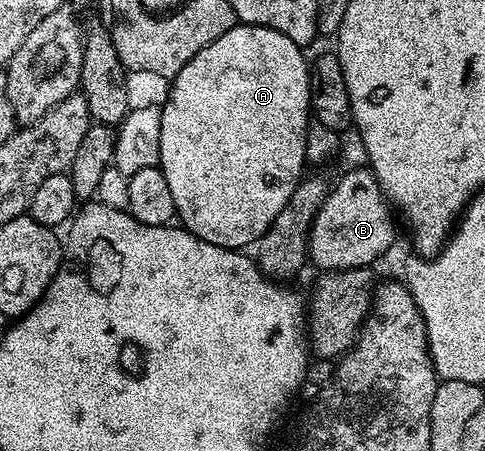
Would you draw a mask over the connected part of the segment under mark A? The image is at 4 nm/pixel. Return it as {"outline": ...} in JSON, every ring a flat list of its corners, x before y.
{"outline":[[252,24,235,25,227,34,211,42,194,54,193,58,186,62,184,68,170,81,171,93,167,101,162,101,161,107,161,158,159,167,165,174,165,182,169,182,169,190,173,193,173,206,178,223,187,231,193,233,198,240,209,242,213,246,222,248,234,248,236,250,247,250,254,245,256,240,269,230,273,218,281,214,285,202,293,194,293,190,304,175,303,164,308,163,305,154,305,138,307,137,307,125,311,111,311,99,309,98,309,60,303,57,304,49,294,44,285,34,281,34,272,28,262,28]]}

